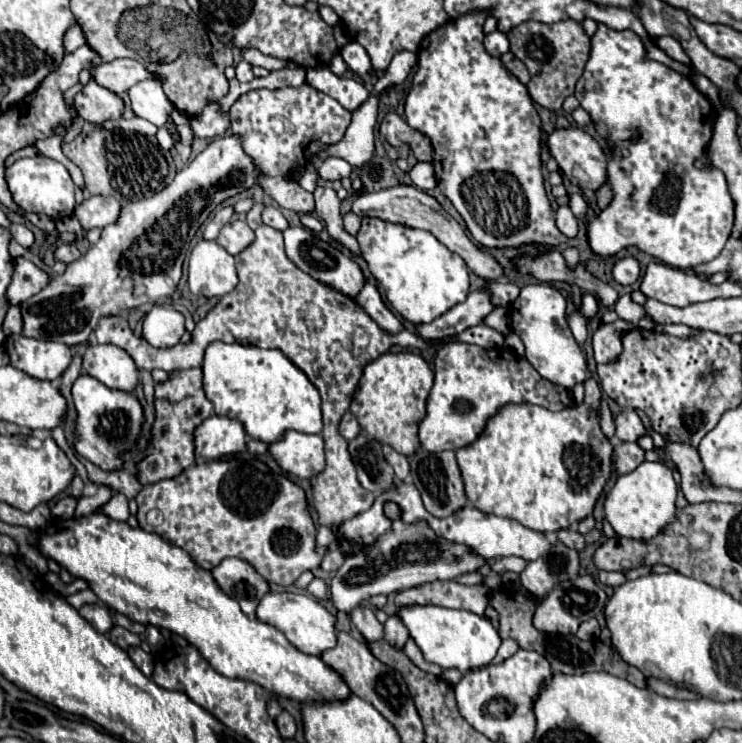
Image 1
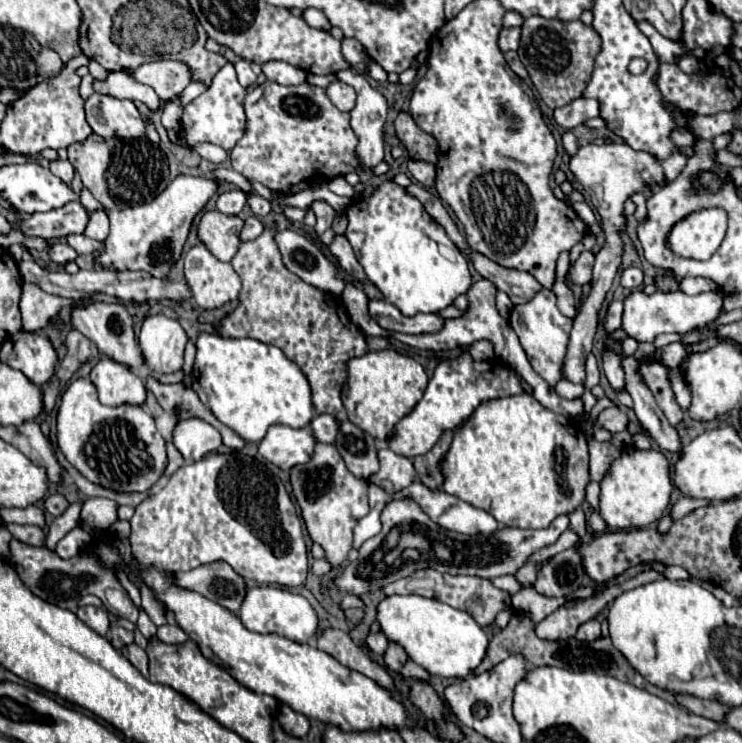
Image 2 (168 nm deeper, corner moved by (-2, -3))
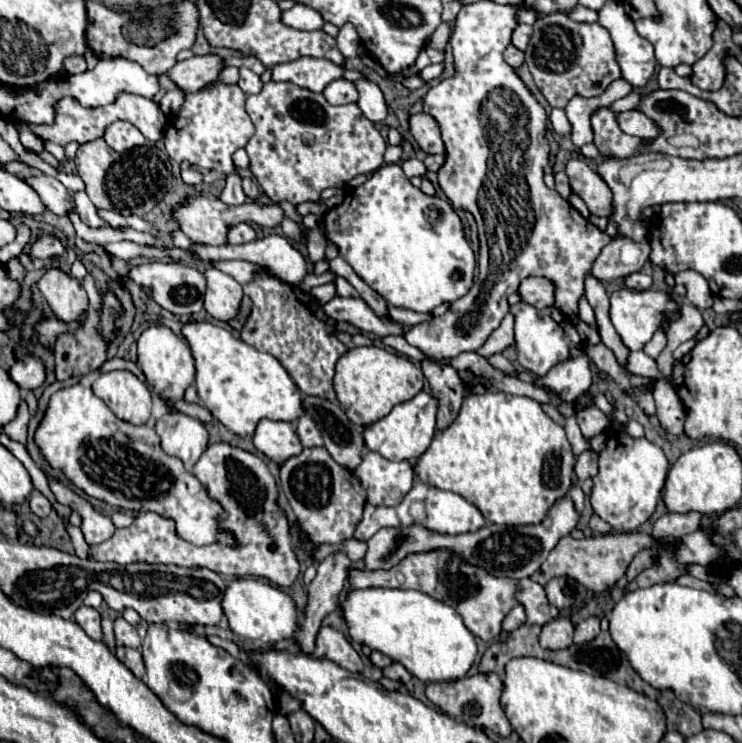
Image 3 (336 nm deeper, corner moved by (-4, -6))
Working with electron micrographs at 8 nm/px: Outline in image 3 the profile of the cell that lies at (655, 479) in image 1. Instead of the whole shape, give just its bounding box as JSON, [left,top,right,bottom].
[591,433,669,533]

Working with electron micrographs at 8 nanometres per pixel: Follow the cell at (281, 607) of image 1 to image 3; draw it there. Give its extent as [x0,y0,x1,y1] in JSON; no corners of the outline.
[223,579,299,645]

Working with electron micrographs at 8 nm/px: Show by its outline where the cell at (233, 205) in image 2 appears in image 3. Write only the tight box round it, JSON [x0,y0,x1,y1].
[165,85,255,205]

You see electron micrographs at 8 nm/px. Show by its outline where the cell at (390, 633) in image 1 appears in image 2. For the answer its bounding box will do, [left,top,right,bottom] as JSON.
[383,642,407,672]

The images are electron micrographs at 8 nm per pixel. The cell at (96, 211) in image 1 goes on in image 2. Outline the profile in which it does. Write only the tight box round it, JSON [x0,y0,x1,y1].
[17,202,89,240]

